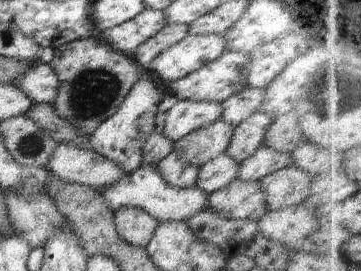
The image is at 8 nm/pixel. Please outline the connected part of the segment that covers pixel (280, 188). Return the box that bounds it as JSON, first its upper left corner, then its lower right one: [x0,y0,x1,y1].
[259,166,312,210]

